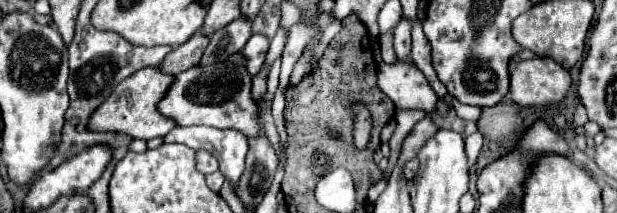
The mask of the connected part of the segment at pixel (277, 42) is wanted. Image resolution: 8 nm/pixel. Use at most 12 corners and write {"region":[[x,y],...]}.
{"region":[[279,27],[271,40],[265,65],[268,72],[283,53],[286,31]]}

